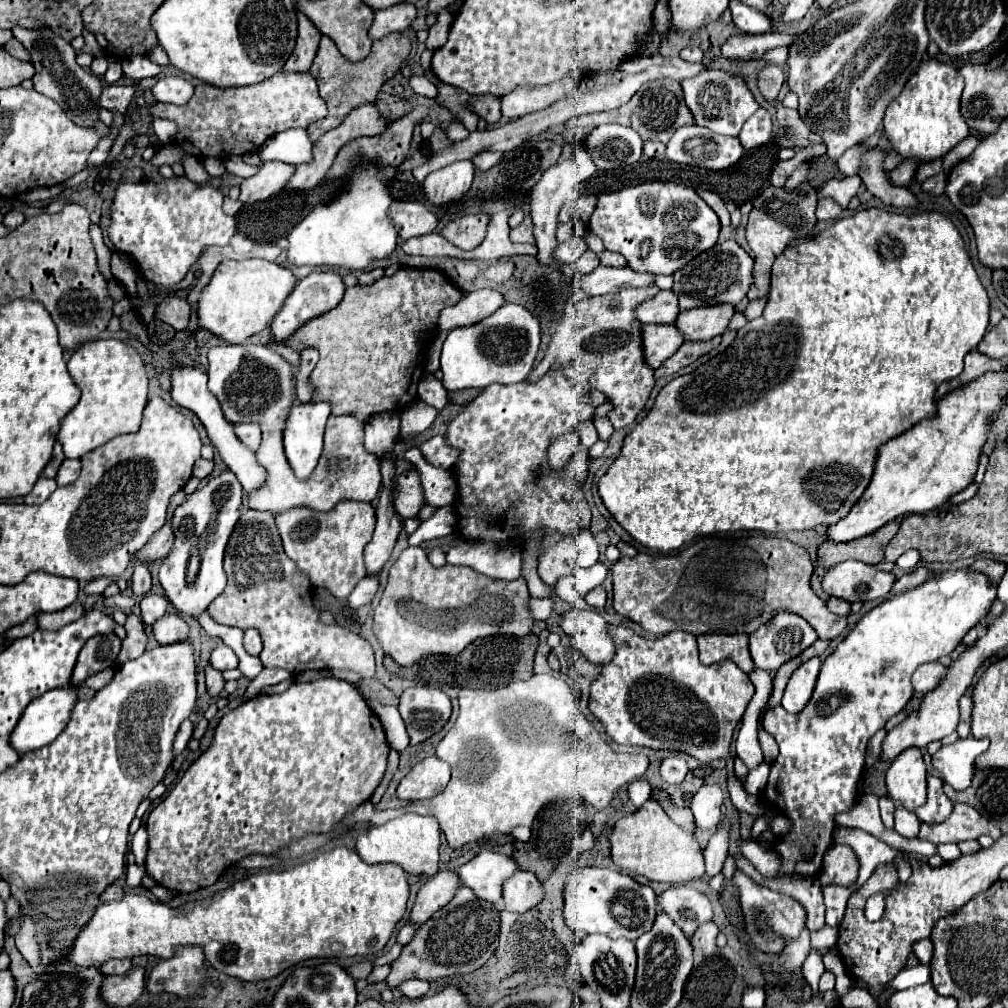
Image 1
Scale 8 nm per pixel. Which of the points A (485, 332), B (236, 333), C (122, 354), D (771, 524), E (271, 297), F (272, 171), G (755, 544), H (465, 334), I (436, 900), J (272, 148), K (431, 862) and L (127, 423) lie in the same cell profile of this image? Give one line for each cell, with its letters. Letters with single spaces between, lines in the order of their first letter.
A H
B E
C L
D
F
G
I
J
K

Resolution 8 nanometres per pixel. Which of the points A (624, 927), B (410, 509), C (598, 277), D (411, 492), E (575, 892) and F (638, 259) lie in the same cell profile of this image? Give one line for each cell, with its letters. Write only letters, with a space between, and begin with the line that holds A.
A E
B D
C
F

